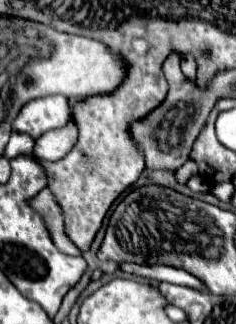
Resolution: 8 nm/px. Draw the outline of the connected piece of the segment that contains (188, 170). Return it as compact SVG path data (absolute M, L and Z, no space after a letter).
M187 161L183 167L179 167L177 171L175 171L175 177L177 177L177 181L179 183L187 183L187 179L193 175L193 173L197 173L197 165L193 163L193 161Z

